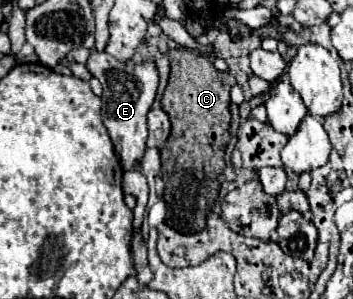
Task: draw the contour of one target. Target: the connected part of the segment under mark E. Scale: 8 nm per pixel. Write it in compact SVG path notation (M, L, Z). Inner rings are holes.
M92 49L92 55L86 61L88 71L102 83L104 93L102 93L102 121L108 129L108 135L112 139L114 151L118 153L122 161L124 171L132 171L144 157L146 151L146 115L150 111L150 105L156 95L158 87L158 71L152 61L144 65L128 65L128 63L118 63L114 57L108 53L100 53Z

